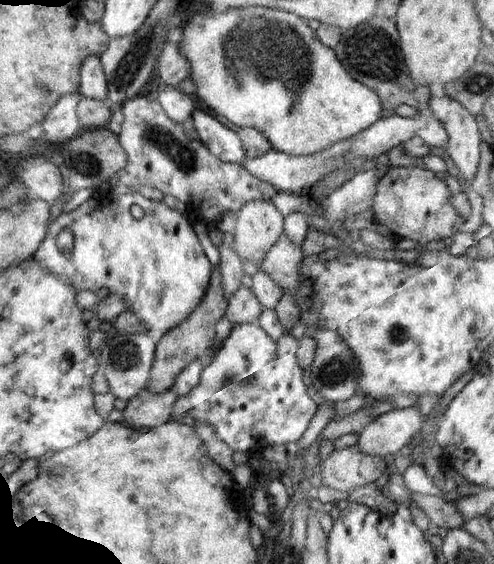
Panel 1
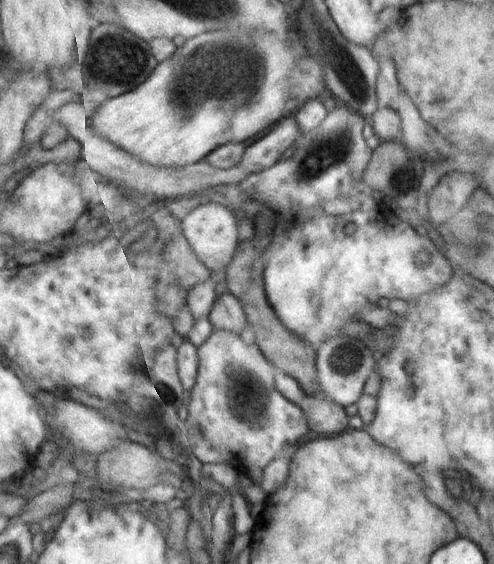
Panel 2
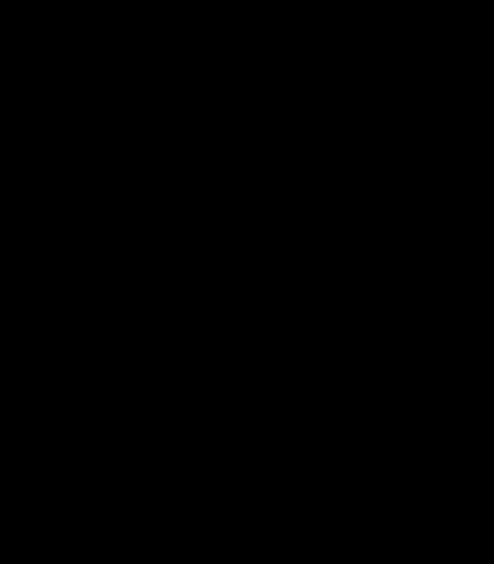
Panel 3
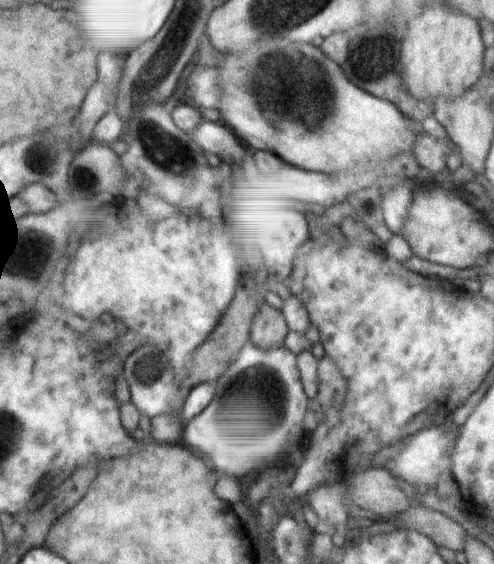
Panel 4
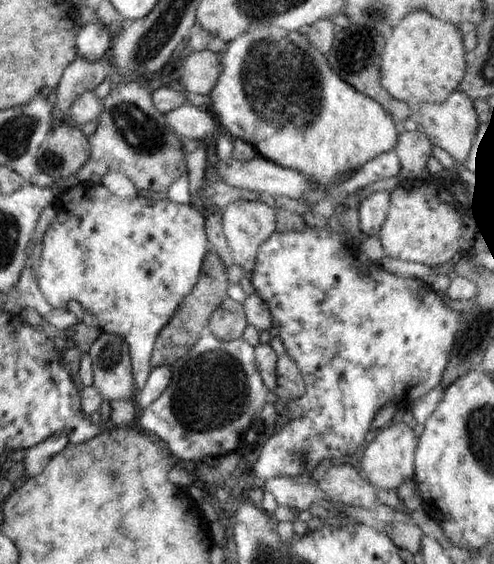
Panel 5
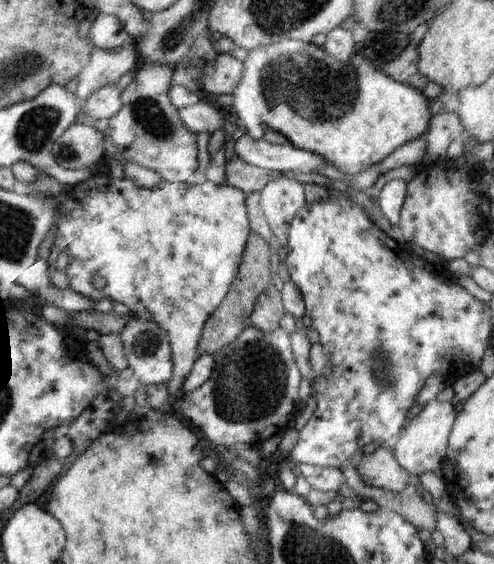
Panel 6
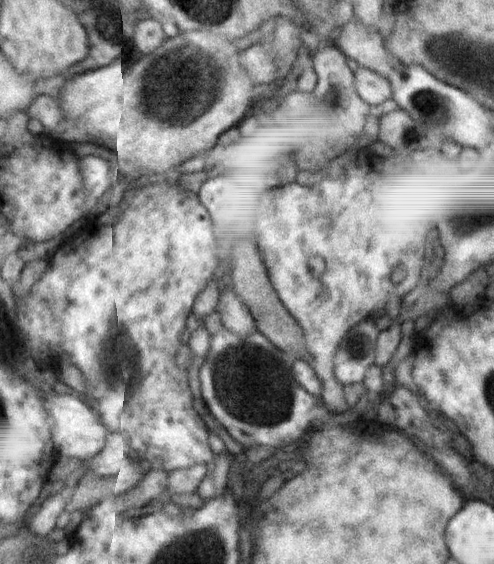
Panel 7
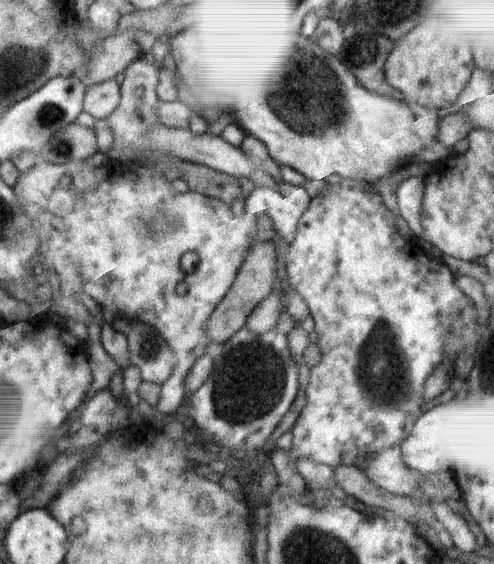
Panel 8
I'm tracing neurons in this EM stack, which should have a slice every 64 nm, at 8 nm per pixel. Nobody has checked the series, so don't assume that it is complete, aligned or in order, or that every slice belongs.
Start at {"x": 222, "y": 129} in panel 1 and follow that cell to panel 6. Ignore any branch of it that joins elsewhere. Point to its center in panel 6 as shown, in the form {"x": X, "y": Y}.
{"x": 200, "y": 118}

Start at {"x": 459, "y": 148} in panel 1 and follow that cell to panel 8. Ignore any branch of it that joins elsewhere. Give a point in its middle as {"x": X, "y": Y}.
{"x": 484, "y": 110}

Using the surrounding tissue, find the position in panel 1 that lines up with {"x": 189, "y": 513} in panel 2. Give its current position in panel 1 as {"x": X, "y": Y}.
{"x": 305, "y": 513}

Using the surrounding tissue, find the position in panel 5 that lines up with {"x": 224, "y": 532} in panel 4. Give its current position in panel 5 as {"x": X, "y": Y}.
{"x": 180, "y": 517}

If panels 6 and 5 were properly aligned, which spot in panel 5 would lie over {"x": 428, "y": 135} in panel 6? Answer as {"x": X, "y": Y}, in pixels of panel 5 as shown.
{"x": 404, "y": 151}

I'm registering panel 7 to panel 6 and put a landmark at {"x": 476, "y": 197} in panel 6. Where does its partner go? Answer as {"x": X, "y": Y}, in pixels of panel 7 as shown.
{"x": 8, "y": 172}

